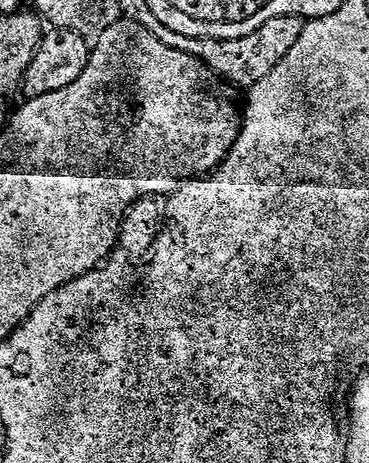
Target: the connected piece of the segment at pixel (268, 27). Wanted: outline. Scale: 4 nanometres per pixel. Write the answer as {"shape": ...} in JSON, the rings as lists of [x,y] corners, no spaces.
{"shape":[[[275,16],[266,18],[258,30],[250,30],[250,34],[242,34],[242,38],[210,38],[209,36],[187,36],[170,30],[170,26],[164,26],[164,32],[160,32],[158,42],[166,42],[166,46],[174,46],[174,50],[182,50],[182,54],[190,54],[198,58],[214,74],[218,74],[221,80],[240,90],[247,90],[258,82],[276,63],[282,59],[298,34],[302,34],[302,26],[305,17],[302,16]]]}

